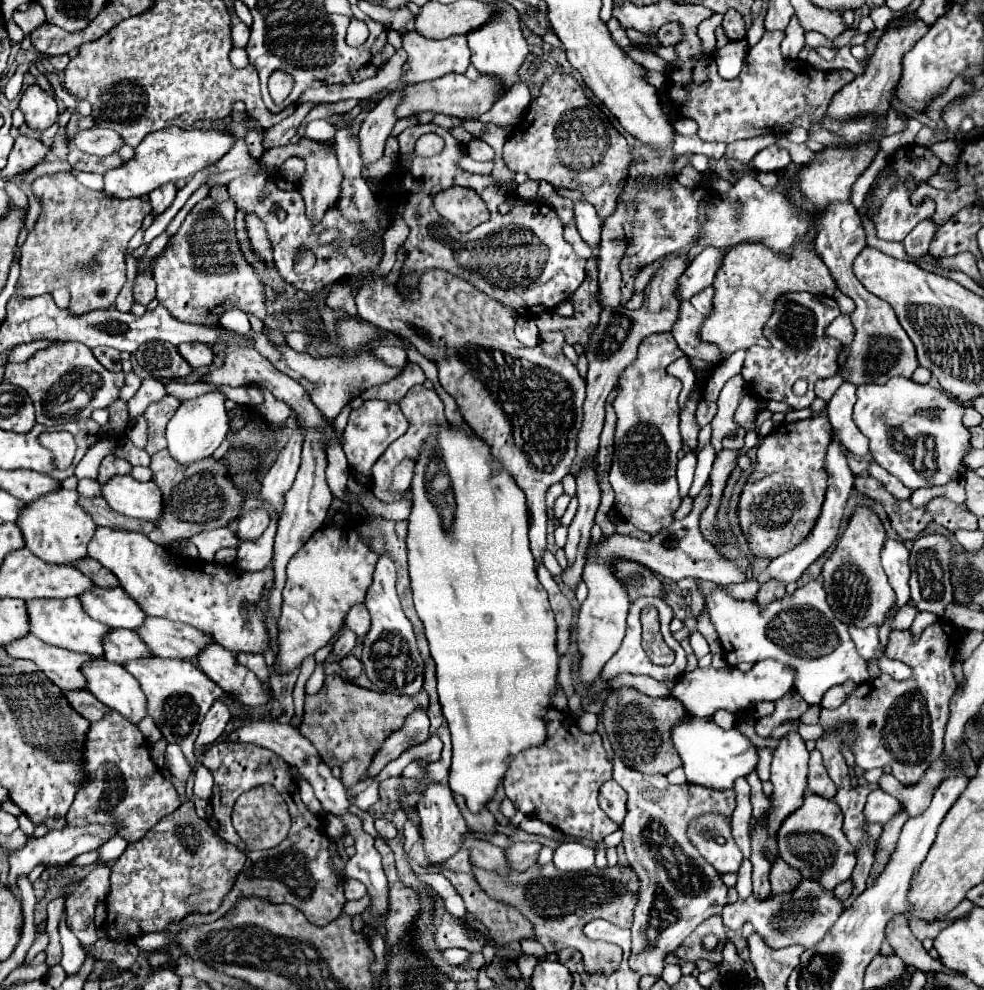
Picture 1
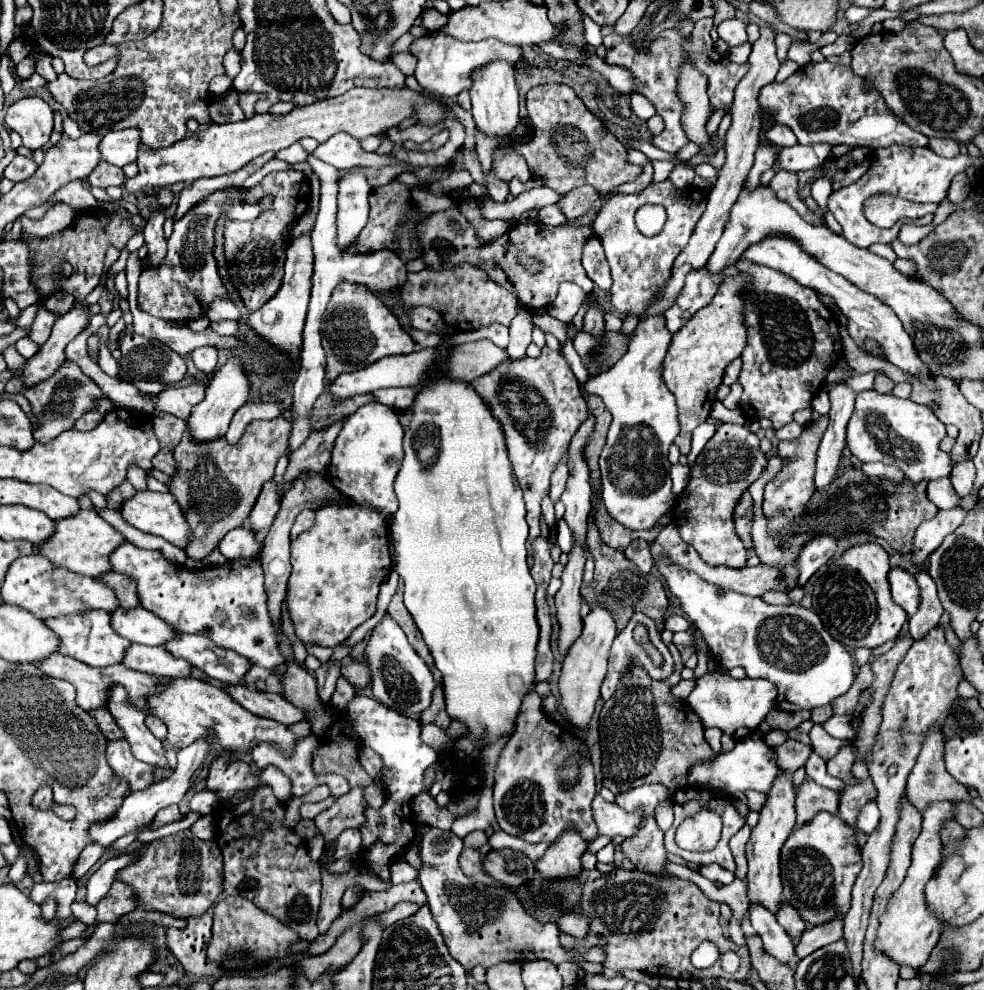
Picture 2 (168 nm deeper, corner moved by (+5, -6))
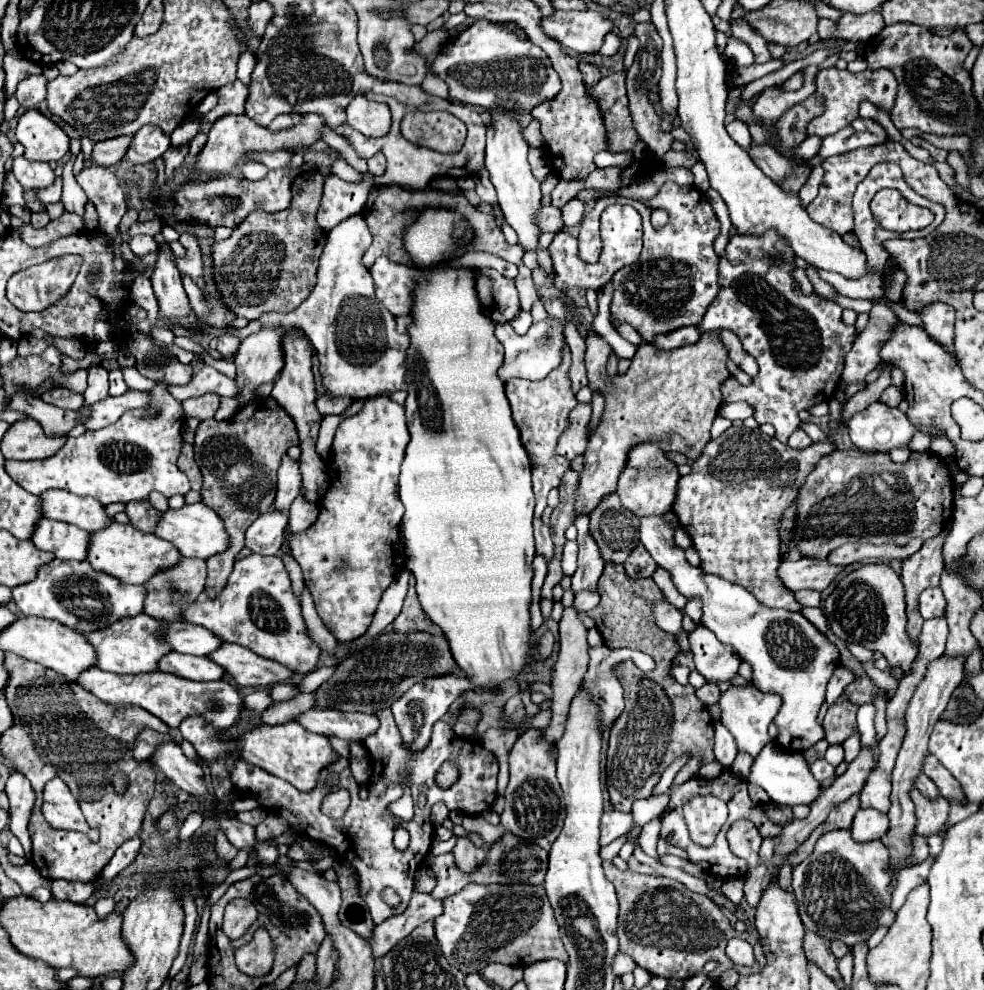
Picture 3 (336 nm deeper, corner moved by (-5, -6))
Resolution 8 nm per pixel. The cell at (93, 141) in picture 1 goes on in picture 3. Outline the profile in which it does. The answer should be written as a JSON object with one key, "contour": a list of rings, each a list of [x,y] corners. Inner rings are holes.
{"contour":[[[146,125],[134,133],[124,159],[130,163],[152,163],[154,159],[162,157],[168,147],[170,137],[166,137],[158,127]]]}

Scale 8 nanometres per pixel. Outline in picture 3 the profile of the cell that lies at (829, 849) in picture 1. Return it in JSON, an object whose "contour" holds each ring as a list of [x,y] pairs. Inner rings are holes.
{"contour":[[[850,829],[828,831],[822,835],[816,841],[814,851],[792,871],[794,897],[804,927],[826,939],[840,939],[852,947],[866,941],[878,925],[892,925],[894,913],[890,911],[888,869],[888,849],[882,841],[858,843],[852,839]]]}

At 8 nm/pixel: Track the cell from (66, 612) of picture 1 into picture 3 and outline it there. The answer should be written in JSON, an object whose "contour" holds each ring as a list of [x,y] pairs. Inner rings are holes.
{"contour":[[[140,613],[134,615],[132,619],[118,619],[118,623],[112,623],[102,631],[92,631],[92,633],[82,631],[82,635],[88,639],[88,643],[92,643],[96,651],[96,667],[110,673],[136,675],[136,673],[156,671],[158,659],[170,651],[170,647],[158,639],[158,631],[160,631],[160,623]]]}

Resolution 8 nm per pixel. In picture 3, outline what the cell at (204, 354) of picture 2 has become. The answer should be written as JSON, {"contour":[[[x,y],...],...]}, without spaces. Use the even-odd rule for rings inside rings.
{"contour":[[[224,335],[224,337],[218,339],[218,347],[216,347],[216,351],[218,351],[224,359],[230,359],[230,357],[236,353],[238,345],[240,345],[240,341],[238,341],[236,337],[232,337],[232,335]]]}

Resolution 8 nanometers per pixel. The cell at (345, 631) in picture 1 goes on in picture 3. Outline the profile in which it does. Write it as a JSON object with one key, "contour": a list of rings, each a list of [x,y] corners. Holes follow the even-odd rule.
{"contour":[[[312,707],[294,721],[312,733],[336,735],[346,741],[364,741],[366,735],[378,729],[378,717],[374,715],[338,711],[330,707]]]}

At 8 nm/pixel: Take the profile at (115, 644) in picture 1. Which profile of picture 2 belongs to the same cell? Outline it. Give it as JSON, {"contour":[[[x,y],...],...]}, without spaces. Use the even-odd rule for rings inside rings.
{"contour":[[[138,643],[128,649],[124,665],[162,677],[190,677],[192,673],[192,665],[186,659],[174,657],[164,647],[140,647]]]}

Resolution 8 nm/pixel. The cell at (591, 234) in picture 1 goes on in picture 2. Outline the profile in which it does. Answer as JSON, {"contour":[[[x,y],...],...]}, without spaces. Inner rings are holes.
{"contour":[[[590,239],[590,241],[584,245],[582,263],[584,263],[584,269],[586,269],[588,277],[590,277],[602,291],[610,291],[610,287],[612,287],[610,265],[608,265],[608,261],[606,261],[604,249],[602,249],[602,245],[600,245],[598,239]]]}

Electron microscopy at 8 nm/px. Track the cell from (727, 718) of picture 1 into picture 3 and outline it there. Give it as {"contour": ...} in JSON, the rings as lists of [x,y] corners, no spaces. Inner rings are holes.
{"contour":[[[738,753],[734,763],[732,763],[732,773],[738,775],[740,779],[744,779],[748,775],[748,769],[750,769],[750,763],[752,763],[752,757],[746,755],[746,753]]]}

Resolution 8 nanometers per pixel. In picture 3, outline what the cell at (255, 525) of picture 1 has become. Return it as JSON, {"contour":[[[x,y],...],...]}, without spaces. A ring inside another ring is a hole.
{"contour":[[[284,455],[282,465],[278,469],[278,491],[276,491],[274,511],[288,513],[292,501],[300,495],[300,491],[302,491],[302,483],[300,483],[298,463]]]}

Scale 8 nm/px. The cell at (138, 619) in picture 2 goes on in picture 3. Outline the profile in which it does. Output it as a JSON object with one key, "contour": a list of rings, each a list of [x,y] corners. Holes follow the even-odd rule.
{"contour":[[[166,621],[166,631],[168,635],[162,635],[162,639],[166,639],[166,643],[170,643],[170,647],[174,647],[174,651],[178,653],[208,655],[222,645],[220,637],[188,621]]]}

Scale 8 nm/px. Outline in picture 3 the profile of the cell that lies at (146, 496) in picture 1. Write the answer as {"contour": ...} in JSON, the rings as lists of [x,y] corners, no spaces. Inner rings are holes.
{"contour":[[[202,501],[160,513],[158,523],[156,523],[156,535],[170,541],[184,557],[208,559],[210,555],[222,553],[228,547],[228,537],[226,537],[222,519],[210,507],[206,507]]]}

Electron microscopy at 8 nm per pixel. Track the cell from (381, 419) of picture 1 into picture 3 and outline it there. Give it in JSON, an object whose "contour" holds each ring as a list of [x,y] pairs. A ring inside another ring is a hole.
{"contour":[[[384,395],[366,399],[362,411],[344,419],[336,429],[328,461],[328,469],[332,469],[328,473],[330,487],[318,503],[320,515],[316,523],[302,533],[294,533],[290,539],[290,553],[302,567],[306,587],[316,603],[316,611],[326,629],[342,643],[354,641],[366,633],[382,593],[394,581],[394,575],[398,575],[404,567],[404,545],[400,543],[398,531],[404,505],[398,497],[398,475],[408,441],[410,433],[406,427],[404,407]]]}

